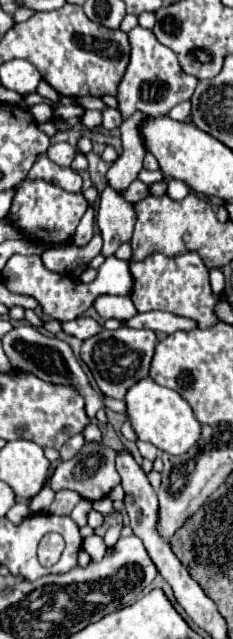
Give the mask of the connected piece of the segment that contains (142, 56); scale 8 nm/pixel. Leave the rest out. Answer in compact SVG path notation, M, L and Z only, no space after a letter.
M137 25L135 29L129 31L129 41L131 41L131 61L119 85L119 93L117 93L117 101L119 101L123 119L129 119L135 111L143 111L153 117L167 115L169 109L175 107L177 103L191 99L197 87L197 79L181 71L175 53L169 47L161 45L155 39L153 31L141 29Z

